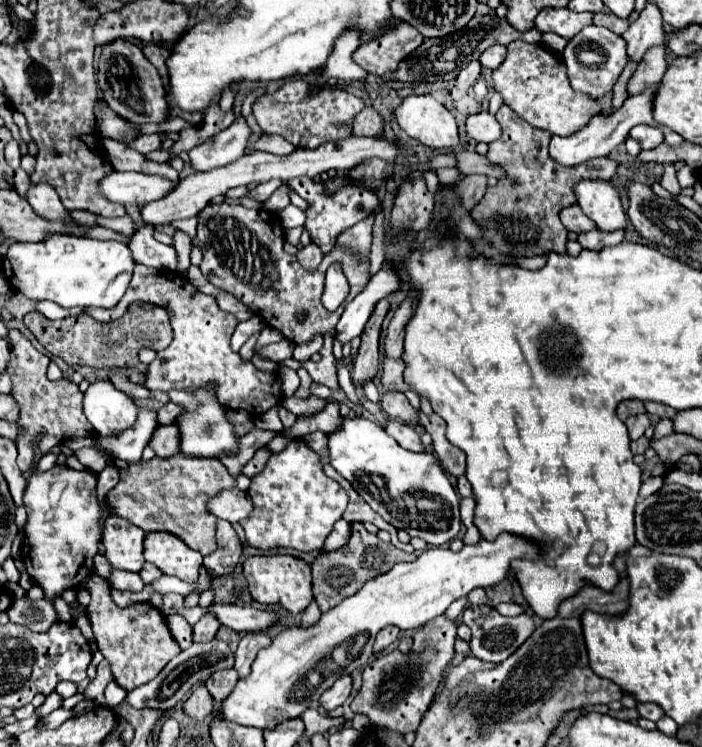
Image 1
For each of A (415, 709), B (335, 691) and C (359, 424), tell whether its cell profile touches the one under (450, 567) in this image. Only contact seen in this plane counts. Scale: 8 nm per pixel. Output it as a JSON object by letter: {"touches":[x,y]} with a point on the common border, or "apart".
{"A":{"touches":[432,619]},"B":{"touches":[331,684]},"C":{"touches":[437,546]}}

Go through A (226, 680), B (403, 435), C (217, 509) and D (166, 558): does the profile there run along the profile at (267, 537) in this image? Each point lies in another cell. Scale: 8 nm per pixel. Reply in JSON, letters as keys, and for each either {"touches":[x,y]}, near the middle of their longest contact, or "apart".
{"A":"apart","B":"apart","C":{"touches":[253,507]},"D":"apart"}

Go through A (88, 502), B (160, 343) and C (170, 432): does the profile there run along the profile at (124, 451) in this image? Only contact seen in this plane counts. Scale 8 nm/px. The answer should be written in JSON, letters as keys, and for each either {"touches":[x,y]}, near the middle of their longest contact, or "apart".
{"A":"apart","B":"apart","C":{"touches":[151,436]}}

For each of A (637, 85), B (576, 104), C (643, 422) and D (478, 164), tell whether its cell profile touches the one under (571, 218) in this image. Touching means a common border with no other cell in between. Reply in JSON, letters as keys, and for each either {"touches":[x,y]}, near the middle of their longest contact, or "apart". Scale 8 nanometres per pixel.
{"A":"apart","B":"apart","C":"apart","D":"apart"}

